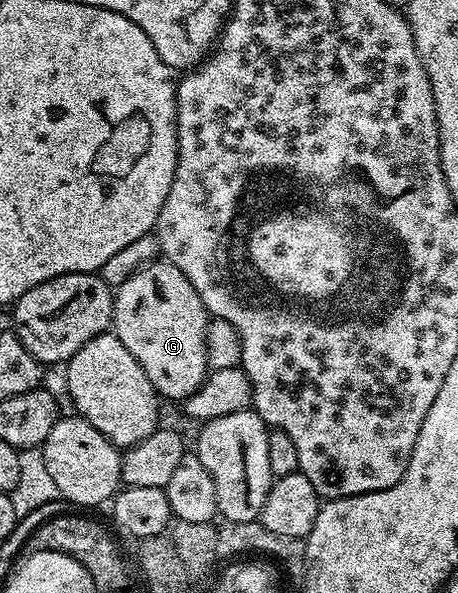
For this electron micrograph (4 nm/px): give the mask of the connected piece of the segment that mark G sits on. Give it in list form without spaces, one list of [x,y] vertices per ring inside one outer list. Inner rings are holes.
[[[155,260],[149,266],[143,266],[124,284],[114,290],[114,320],[112,332],[136,356],[140,368],[144,368],[144,376],[152,380],[154,389],[163,399],[178,398],[185,400],[200,388],[206,379],[208,367],[206,365],[206,323],[208,315],[196,288],[171,262]]]

